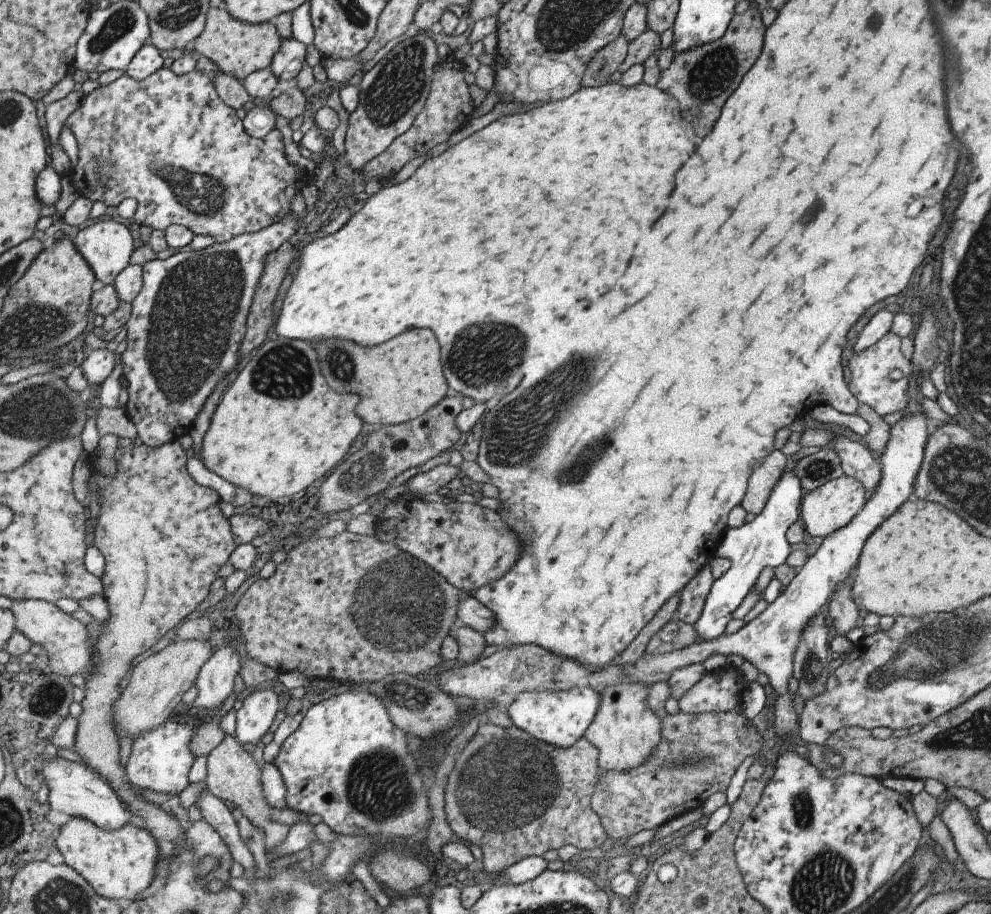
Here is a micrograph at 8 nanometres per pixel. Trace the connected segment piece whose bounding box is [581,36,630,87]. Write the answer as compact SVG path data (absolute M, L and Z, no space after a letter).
M624 36L601 48L589 62L582 77L582 87L597 87L612 82L626 58L629 42Z

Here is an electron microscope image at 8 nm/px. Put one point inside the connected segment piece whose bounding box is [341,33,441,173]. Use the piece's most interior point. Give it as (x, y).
(391, 95)

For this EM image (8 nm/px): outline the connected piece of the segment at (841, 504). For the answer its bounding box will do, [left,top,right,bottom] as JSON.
[800,475,868,538]

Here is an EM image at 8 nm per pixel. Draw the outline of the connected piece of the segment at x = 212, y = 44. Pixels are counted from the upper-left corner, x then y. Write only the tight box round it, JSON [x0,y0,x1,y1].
[194,8,281,81]

